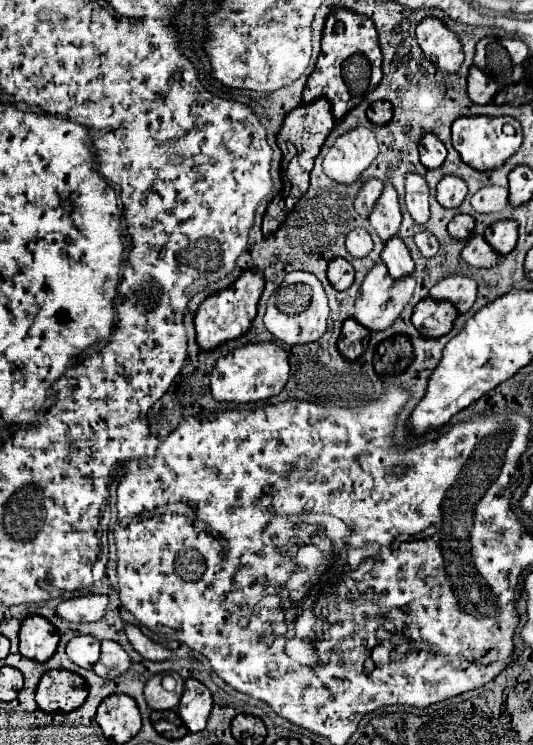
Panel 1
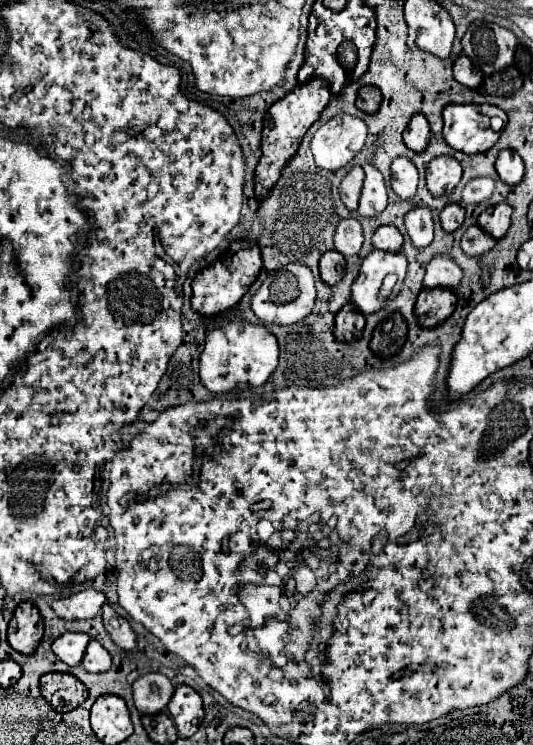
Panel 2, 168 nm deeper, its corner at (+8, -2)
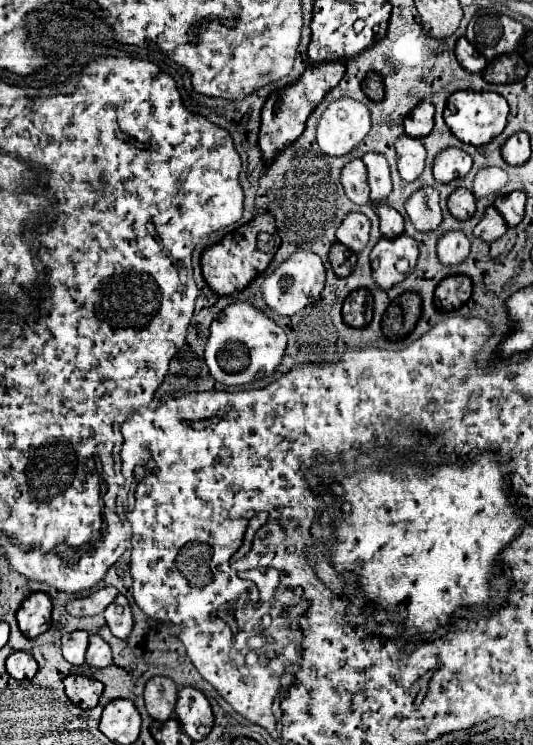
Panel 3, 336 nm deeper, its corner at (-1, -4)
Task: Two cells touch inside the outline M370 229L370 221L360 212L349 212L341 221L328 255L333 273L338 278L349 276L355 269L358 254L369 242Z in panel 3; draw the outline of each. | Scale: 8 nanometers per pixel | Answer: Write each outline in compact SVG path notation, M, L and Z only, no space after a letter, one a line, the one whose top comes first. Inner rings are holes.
M349 212L336 230L336 241L344 244L350 251L360 254L369 242L371 223L360 212Z
M334 241L328 259L332 266L333 273L335 273L338 278L345 278L355 269L358 255L350 251L350 248L346 248L341 242Z

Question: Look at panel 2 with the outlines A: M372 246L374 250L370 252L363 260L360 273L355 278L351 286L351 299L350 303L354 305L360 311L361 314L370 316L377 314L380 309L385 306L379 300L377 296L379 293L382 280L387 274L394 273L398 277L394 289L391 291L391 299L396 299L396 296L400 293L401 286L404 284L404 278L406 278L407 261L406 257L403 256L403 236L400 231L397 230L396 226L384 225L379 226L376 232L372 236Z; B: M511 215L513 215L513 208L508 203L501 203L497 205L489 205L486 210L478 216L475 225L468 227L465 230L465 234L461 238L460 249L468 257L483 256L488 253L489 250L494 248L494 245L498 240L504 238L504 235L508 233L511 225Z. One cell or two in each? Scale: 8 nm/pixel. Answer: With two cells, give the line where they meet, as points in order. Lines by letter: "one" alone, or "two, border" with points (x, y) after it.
A: two, border (374, 249), (382, 249), (394, 253), (397, 251), (401, 252)
B: two, border (475, 225), (484, 229), (496, 241)

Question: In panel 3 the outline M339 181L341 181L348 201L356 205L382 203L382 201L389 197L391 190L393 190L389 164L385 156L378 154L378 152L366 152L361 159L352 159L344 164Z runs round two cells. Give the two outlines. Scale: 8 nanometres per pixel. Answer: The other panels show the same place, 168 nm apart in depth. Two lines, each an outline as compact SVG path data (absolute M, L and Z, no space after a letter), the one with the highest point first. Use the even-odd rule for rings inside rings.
M366 152L360 160L363 160L366 167L370 203L382 203L393 190L387 159L378 152Z
M352 159L344 164L339 181L341 181L342 188L349 202L356 205L370 204L370 188L363 160Z

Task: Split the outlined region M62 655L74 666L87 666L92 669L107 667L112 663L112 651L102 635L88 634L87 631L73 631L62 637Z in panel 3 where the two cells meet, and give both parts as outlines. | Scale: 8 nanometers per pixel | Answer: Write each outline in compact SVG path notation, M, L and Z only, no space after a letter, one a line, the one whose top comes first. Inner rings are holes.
M73 631L62 637L62 655L74 666L86 666L85 656L88 648L87 631Z
M90 634L85 656L86 666L92 669L107 667L112 663L112 651L102 635Z

